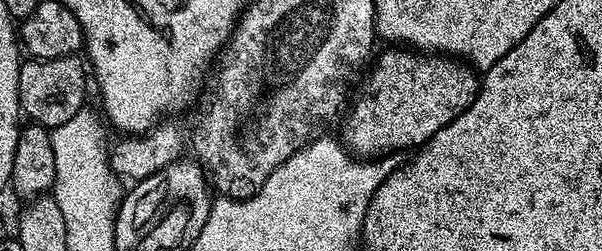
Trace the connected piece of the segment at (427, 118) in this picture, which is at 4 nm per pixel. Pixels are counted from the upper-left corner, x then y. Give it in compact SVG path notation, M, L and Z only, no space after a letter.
M390 46L387 47L387 52L379 51L377 53L378 61L375 62L374 65L370 68L370 73L366 76L366 81L362 84L362 89L358 92L358 97L353 100L352 103L349 105L348 111L345 113L346 121L342 124L342 136L340 135L340 140L343 145L355 157L358 158L382 158L385 157L387 154L394 154L390 152L398 152L401 148L410 148L409 150L417 149L419 146L426 143L430 137L435 136L441 128L446 128L448 126L448 122L452 122L456 119L460 114L464 114L464 110L468 110L468 106L472 106L472 102L478 96L478 90L480 87L480 76L477 71L471 65L457 59L451 58L448 56L443 56L441 54L423 54L417 50L407 50L405 47L402 46Z

